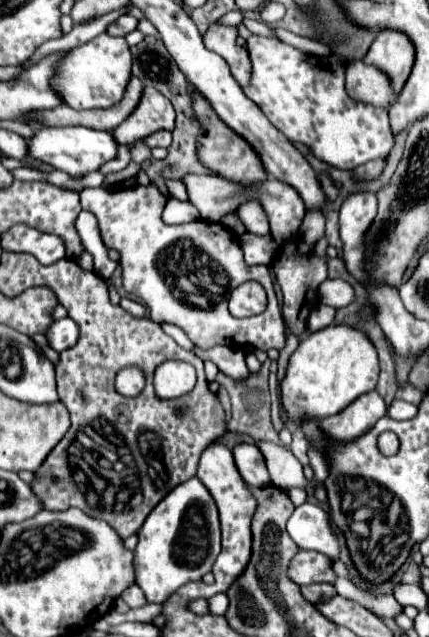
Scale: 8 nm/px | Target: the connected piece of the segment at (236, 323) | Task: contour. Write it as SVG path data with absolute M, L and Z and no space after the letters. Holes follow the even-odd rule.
M133 185L109 193L103 187L85 189L81 191L81 207L97 217L105 247L119 251L123 287L127 293L133 293L145 301L149 307L149 317L155 323L177 325L189 339L193 339L193 345L199 349L211 349L225 343L239 347L253 343L263 351L281 351L285 347L285 323L281 319L281 309L273 291L269 269L265 265L251 267L243 261L243 251L233 231L225 229L221 223L207 221L165 225L161 221L165 197L155 185ZM159 273L187 273L177 281L179 293L175 293L175 287L169 289ZM243 281L257 281L263 285L269 297L265 313L249 319L231 317L227 309L227 295Z

